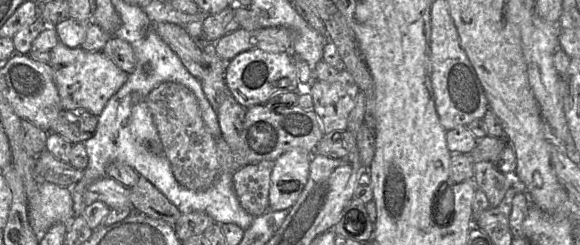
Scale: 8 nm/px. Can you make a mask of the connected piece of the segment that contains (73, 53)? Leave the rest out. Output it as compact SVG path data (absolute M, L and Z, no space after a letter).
M60 41L50 50L48 64L53 71L62 110L89 112L97 117L128 78L128 74L102 51L88 52L82 47L69 48Z

